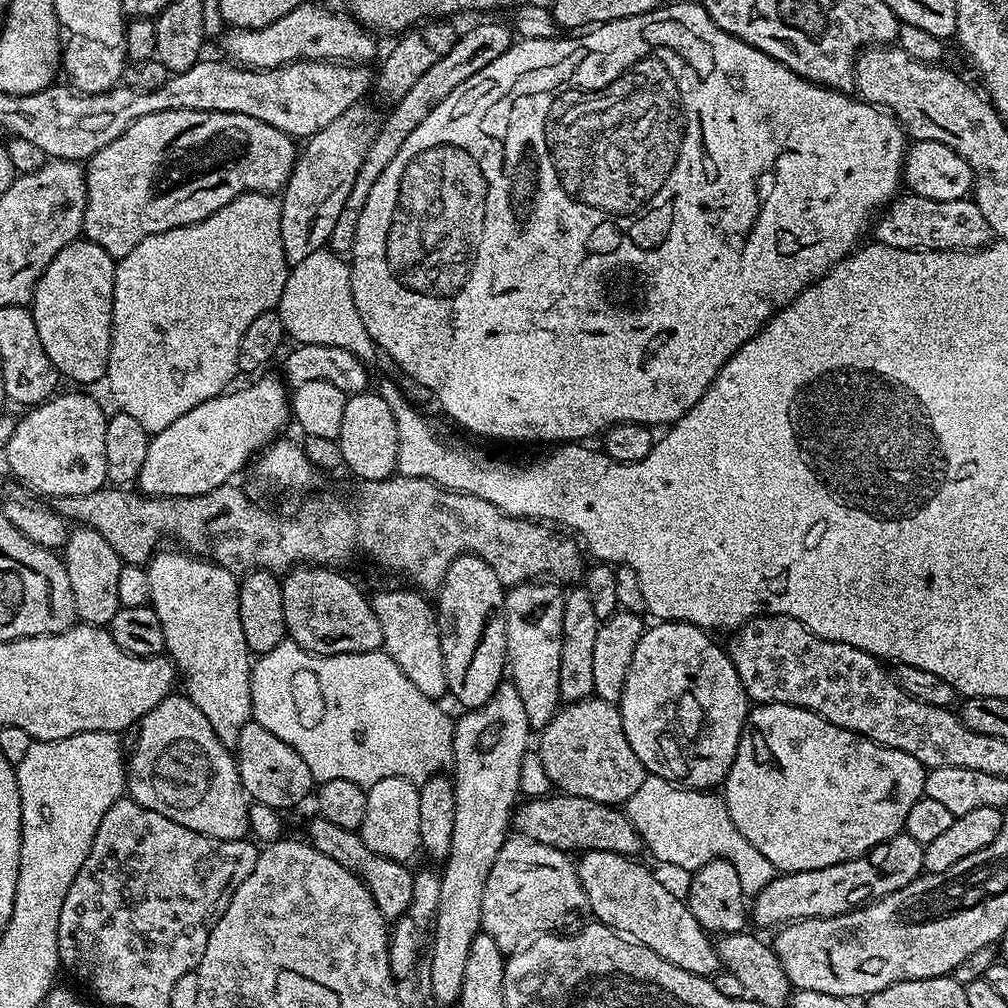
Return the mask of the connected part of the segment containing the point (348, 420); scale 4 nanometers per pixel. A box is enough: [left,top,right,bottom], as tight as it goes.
[339,390,398,481]

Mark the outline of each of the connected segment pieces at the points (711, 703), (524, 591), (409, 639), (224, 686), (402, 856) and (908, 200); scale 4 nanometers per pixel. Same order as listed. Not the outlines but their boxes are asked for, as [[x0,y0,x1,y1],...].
[[618,620,750,789],[502,582,565,730],[371,586,448,701],[146,550,254,750],[358,778,421,862],[874,194,992,252]]

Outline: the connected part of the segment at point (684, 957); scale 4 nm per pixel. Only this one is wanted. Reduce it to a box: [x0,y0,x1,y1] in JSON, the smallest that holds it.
[576,852,722,978]

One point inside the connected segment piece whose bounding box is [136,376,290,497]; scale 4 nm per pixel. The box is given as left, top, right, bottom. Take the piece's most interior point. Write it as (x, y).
(202, 450)

